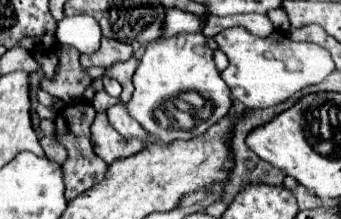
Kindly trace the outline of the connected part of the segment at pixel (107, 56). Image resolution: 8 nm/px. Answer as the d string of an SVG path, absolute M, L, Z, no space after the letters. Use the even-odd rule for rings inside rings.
M102 38L102 44L100 44L100 50L94 52L94 54L82 54L80 56L80 64L84 68L90 68L90 66L112 66L116 62L124 62L124 60L130 60L132 56L132 46L124 44L124 42L118 42L118 40L112 40L112 38Z

